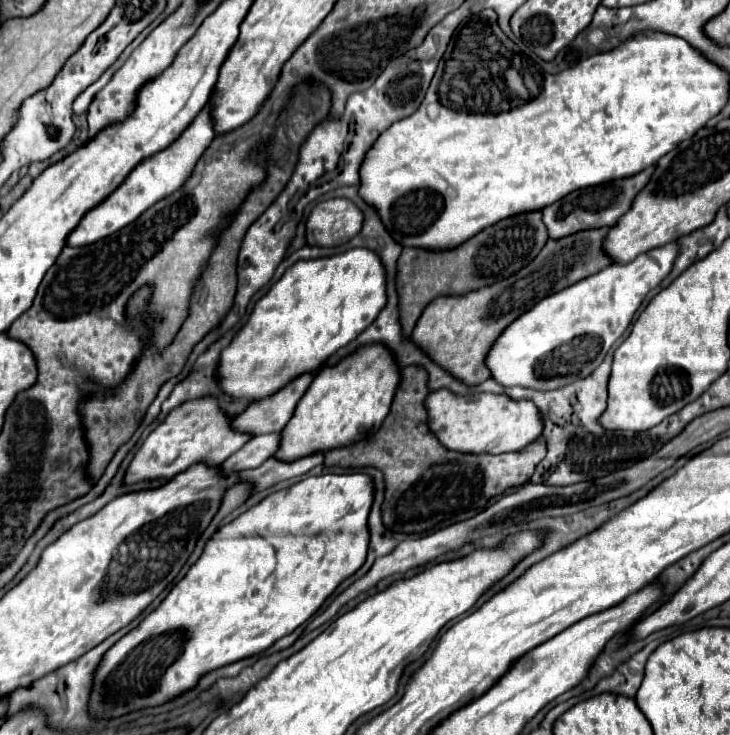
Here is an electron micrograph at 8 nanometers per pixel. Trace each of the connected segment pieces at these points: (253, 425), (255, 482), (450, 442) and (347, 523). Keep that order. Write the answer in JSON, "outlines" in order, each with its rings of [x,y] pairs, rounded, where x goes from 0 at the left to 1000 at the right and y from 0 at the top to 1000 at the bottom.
{"outlines":[[[[425,505],[419,510],[408,510],[392,527],[378,532],[370,540],[348,546],[334,562],[321,567],[321,581],[334,589],[362,592],[386,586],[392,576],[400,570],[408,546],[416,540],[422,527],[427,524],[436,505]]],[[[436,614],[430,619],[419,619],[414,624],[405,624],[405,627],[384,627],[384,624],[367,624],[362,627],[356,635],[351,638],[342,638],[342,641],[329,641],[329,654],[340,654],[345,657],[348,668],[359,668],[364,663],[373,663],[389,652],[397,652],[397,649],[408,649],[408,646],[416,646],[419,641],[425,641],[427,635],[433,633],[441,633],[436,630],[441,627],[444,630],[444,616]]],[[[600,529],[584,543],[586,578],[611,611],[630,616],[696,616],[712,614],[742,592],[742,565],[726,543],[704,546],[693,535],[625,537],[616,529]]],[[[485,644],[485,646],[438,646],[438,649],[422,649],[395,665],[378,668],[373,673],[367,673],[364,679],[359,679],[353,687],[348,687],[345,693],[340,693],[337,698],[332,698],[329,703],[323,703],[318,712],[301,717],[290,733],[282,739],[277,758],[260,771],[260,777],[255,780],[255,785],[241,793],[236,799],[236,804],[230,807],[230,812],[219,820],[216,829],[211,829],[203,839],[197,839],[197,845],[184,853],[178,861],[173,861],[140,897],[132,921],[129,921],[129,937],[123,946],[123,970],[129,976],[164,976],[173,973],[178,967],[186,965],[197,965],[197,962],[211,962],[211,959],[222,959],[225,954],[236,951],[238,946],[260,937],[268,932],[268,927],[282,916],[290,913],[296,907],[321,902],[326,897],[351,891],[362,883],[367,883],[378,869],[400,861],[405,853],[411,853],[416,845],[422,845],[436,829],[438,823],[458,807],[458,801],[477,788],[479,782],[485,782],[501,763],[501,752],[504,752],[504,739],[507,739],[507,725],[504,725],[504,701],[507,701],[507,690],[512,684],[512,654],[499,646],[499,644]]]]}

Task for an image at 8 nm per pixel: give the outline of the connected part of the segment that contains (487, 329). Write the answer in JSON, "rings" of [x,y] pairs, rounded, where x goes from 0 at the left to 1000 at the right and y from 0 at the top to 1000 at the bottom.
{"rings":[[[836,309],[803,312],[797,317],[770,322],[767,328],[751,325],[737,350],[732,350],[726,361],[715,363],[693,382],[682,382],[677,388],[627,404],[597,404],[581,420],[578,431],[573,434],[573,442],[567,445],[567,467],[575,469],[589,486],[595,486],[600,497],[605,497],[611,505],[616,505],[636,521],[655,524],[666,518],[671,513],[671,502],[666,502],[666,480],[704,434],[729,420],[740,407],[759,401],[762,396],[770,396],[841,358],[827,344],[827,328],[833,314]]]}

